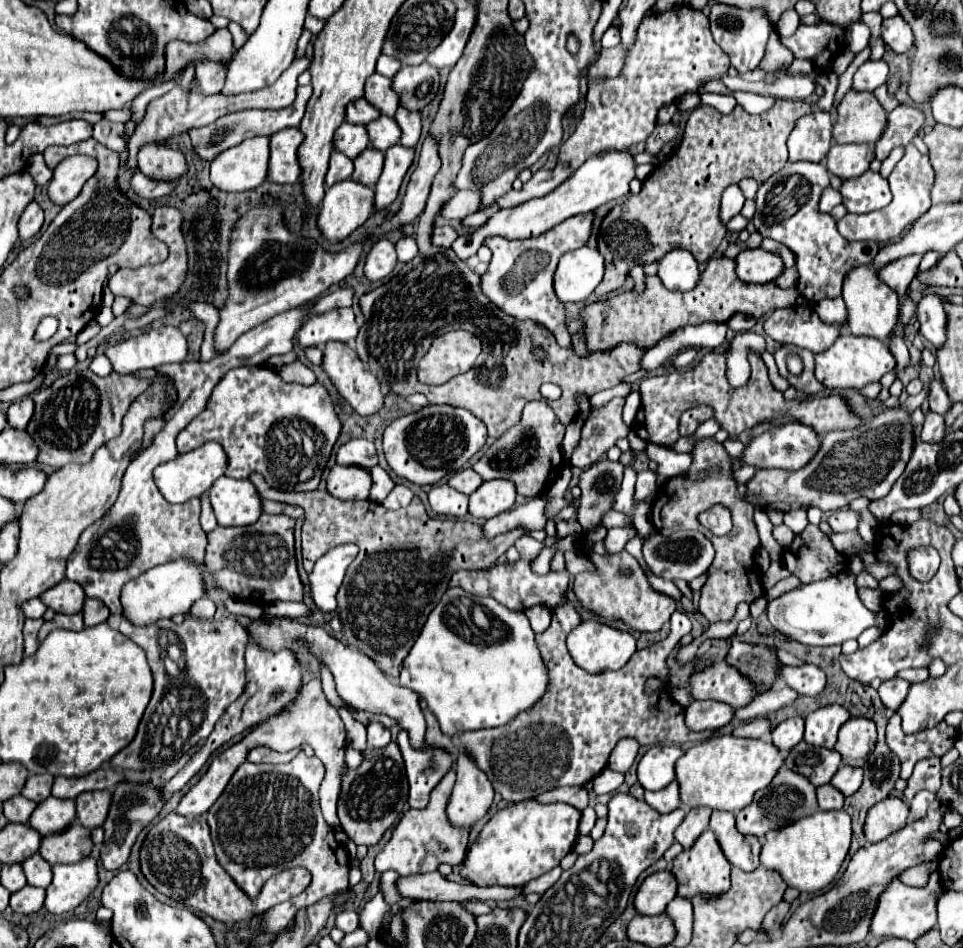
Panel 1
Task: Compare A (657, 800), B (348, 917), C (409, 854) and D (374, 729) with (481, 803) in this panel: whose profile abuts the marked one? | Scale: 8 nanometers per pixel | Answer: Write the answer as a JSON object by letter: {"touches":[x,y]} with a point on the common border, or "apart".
{"A":"apart","B":"apart","C":{"touches":[448,803]},"D":"apart"}

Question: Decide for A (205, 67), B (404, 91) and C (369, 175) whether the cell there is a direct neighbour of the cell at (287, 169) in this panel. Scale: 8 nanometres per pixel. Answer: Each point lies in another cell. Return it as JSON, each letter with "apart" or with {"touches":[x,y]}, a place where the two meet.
{"A":"apart","B":"apart","C":"apart"}

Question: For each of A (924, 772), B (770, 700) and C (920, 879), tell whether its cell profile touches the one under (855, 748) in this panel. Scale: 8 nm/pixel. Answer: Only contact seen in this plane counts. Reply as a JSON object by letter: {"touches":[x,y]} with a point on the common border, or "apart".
{"A":"apart","B":"apart","C":"apart"}

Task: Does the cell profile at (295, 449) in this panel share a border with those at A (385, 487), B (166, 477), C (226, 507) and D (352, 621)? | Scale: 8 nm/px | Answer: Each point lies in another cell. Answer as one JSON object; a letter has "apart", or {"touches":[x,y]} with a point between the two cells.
{"A":"apart","B":{"touches":[220,446]},"C":{"touches":[235,478]},"D":{"touches":[279,490]}}

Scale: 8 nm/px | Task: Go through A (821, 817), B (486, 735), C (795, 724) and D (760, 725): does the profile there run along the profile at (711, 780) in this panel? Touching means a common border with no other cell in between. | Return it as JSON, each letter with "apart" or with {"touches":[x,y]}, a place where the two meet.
{"A":"apart","B":{"touches":[701,741]},"C":{"touches":[774,745]},"D":{"touches":[748,737]}}

